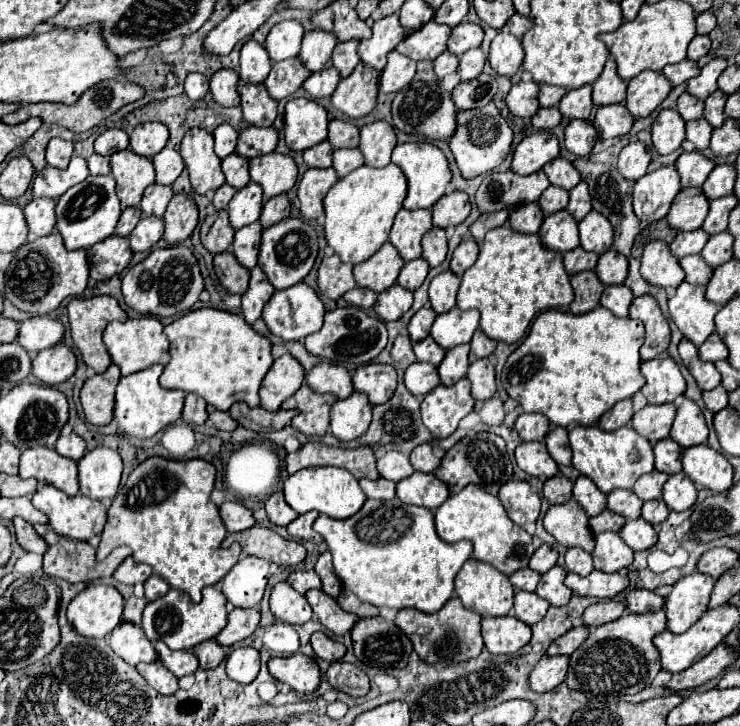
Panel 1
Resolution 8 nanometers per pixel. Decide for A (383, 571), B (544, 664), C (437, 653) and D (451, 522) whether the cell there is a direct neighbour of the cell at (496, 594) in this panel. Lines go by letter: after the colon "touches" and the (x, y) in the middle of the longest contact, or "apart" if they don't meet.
A: touches (458, 571)
B: apart
C: touches (466, 607)
D: touches (490, 565)

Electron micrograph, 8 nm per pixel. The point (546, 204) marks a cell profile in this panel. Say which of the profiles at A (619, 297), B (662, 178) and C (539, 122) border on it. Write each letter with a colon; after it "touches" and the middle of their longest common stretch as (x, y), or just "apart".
A: apart
B: apart
C: apart

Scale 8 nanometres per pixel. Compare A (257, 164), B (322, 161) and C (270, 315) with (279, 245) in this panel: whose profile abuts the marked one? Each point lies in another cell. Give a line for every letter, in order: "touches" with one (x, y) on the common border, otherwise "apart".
A: apart
B: apart
C: touches (290, 286)

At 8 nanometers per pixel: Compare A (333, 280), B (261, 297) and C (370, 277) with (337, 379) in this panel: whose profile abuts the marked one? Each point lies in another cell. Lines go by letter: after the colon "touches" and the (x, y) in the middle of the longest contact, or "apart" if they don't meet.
A: apart
B: apart
C: apart

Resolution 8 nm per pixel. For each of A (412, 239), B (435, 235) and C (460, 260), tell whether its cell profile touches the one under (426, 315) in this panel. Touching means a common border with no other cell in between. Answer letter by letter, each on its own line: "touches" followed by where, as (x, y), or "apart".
A: apart
B: apart
C: apart

